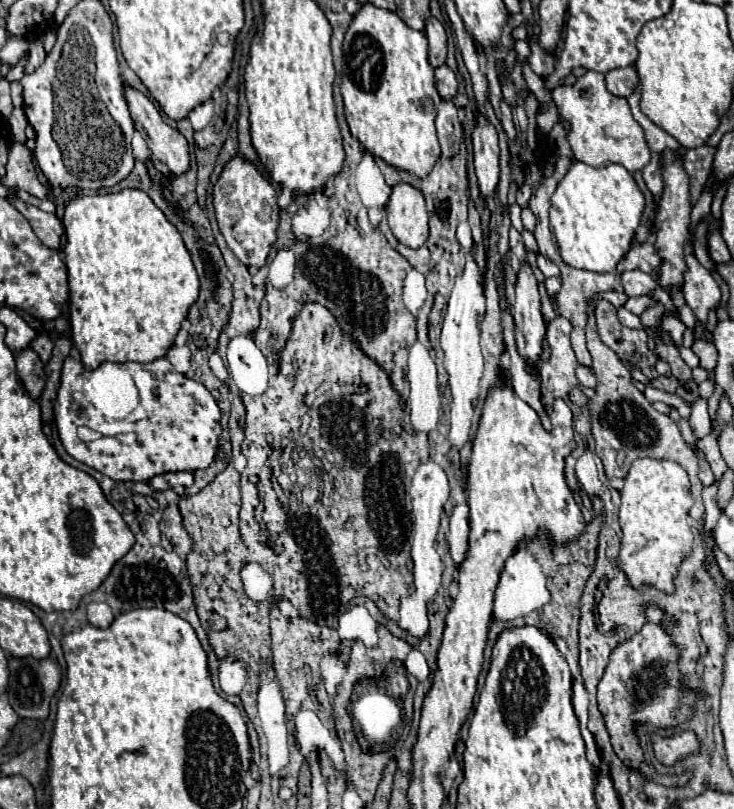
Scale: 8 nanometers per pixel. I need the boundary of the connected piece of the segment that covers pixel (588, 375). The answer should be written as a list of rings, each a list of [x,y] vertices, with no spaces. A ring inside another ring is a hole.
[[[578,365],[576,367],[576,379],[584,387],[590,387],[590,389],[596,387],[596,377],[594,377],[594,373],[586,365]]]

